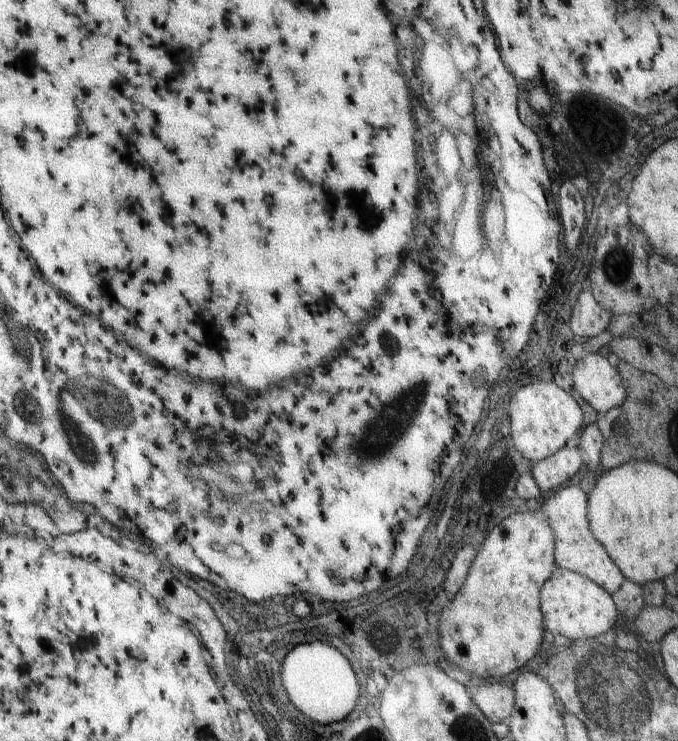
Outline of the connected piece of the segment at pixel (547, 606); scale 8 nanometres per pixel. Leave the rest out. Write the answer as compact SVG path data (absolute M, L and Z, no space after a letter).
M554 567L538 592L542 625L545 632L568 641L591 638L608 632L618 618L617 608L603 588L579 574Z

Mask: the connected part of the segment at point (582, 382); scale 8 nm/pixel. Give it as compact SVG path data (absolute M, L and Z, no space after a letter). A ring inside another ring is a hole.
M598 352L587 354L579 362L576 360L571 370L571 378L575 392L597 413L615 409L625 400L626 390L617 368L611 366L607 359L602 358Z

